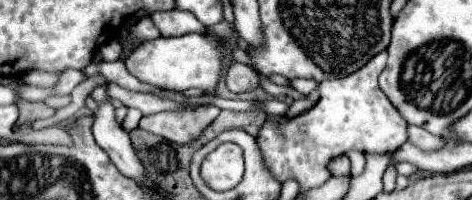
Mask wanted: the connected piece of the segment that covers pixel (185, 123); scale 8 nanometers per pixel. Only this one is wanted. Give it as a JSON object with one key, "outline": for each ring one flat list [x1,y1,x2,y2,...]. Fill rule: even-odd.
{"outline":[[206,106,206,110,184,110,182,114,154,114,142,116,140,128,158,134,176,144,188,144,196,140,202,130,216,120,220,108]]}

